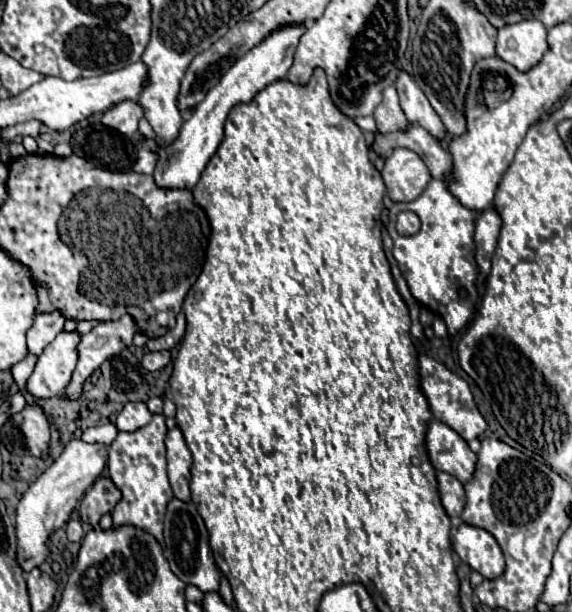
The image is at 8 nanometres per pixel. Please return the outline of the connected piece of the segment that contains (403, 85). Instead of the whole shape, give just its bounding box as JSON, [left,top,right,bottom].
[396,73,446,141]

